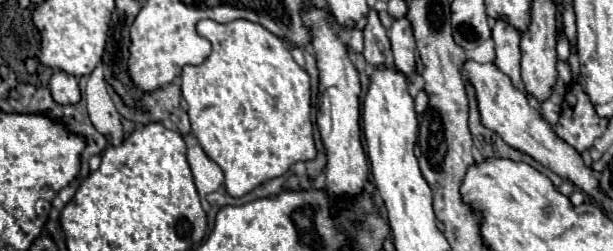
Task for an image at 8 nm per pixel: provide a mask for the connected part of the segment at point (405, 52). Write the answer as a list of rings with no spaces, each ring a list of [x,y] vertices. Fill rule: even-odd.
[[[407,16],[397,18],[393,22],[393,26],[389,28],[389,40],[391,40],[397,70],[401,70],[405,76],[413,76],[415,74],[415,38],[413,38],[413,28]]]

